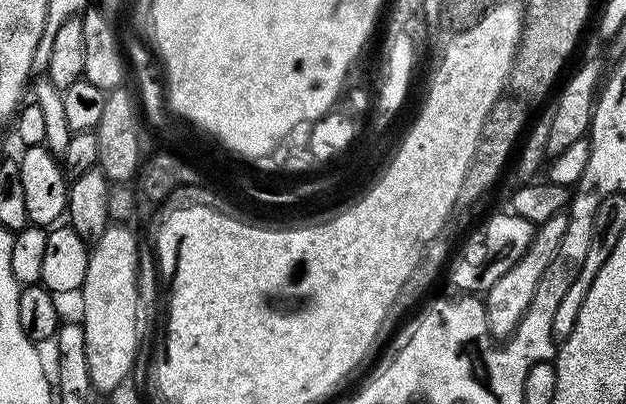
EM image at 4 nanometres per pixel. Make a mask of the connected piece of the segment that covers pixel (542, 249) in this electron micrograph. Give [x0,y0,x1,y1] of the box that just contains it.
[484,211,569,339]

